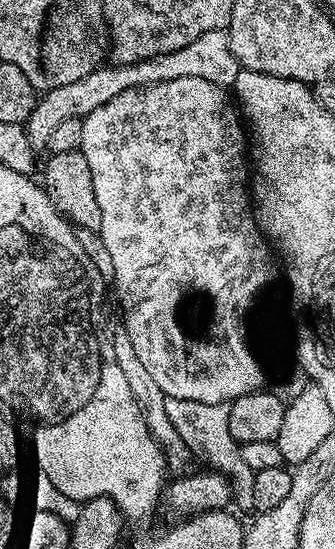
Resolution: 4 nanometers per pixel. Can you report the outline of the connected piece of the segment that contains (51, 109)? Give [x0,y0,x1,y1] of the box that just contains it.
[26,30,242,147]

